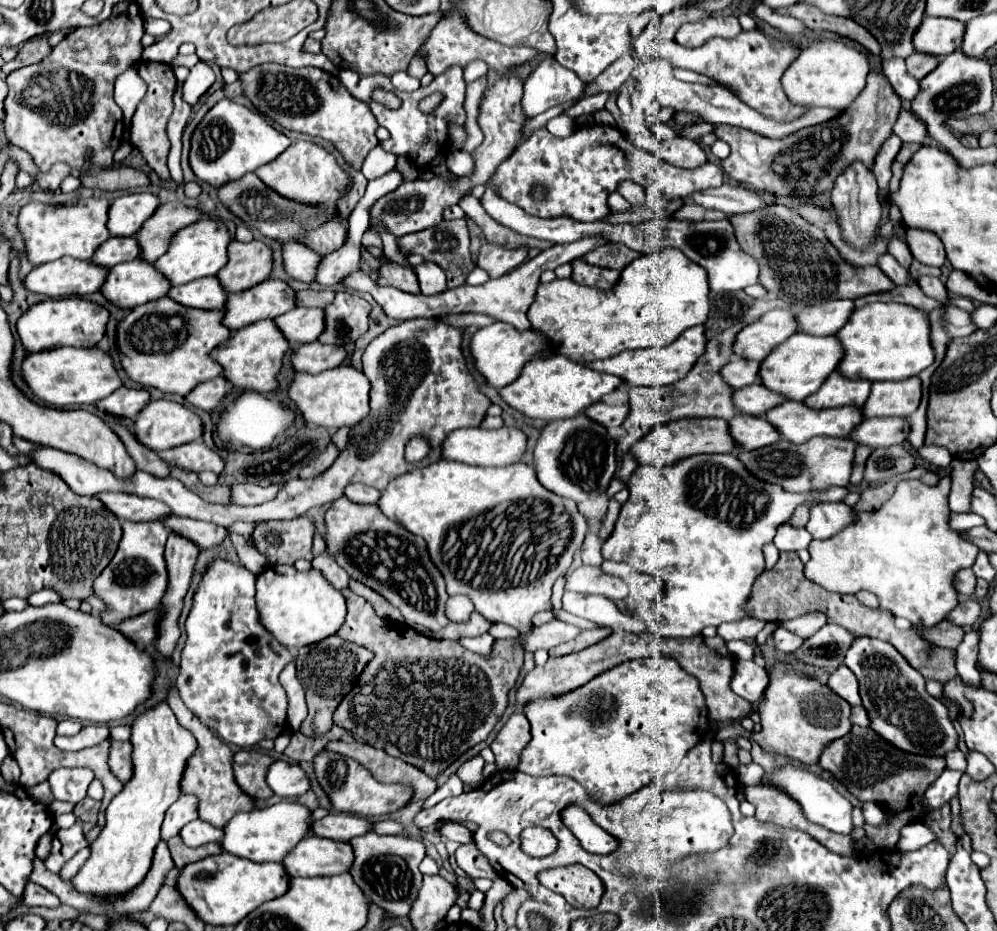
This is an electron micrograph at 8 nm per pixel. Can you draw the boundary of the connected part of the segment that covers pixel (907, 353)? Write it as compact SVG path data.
M870 303L866 307L854 309L848 323L836 333L836 339L844 347L844 359L838 365L840 375L848 379L868 379L868 381L902 381L918 375L934 361L934 351L930 345L930 325L926 313L900 303Z

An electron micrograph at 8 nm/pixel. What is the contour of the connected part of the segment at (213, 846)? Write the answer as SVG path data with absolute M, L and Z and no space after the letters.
M174 837L168 841L168 849L172 853L172 859L174 859L174 865L178 869L182 869L184 865L188 863L194 863L194 861L200 861L204 857L210 857L210 855L218 855L222 853L222 847L220 843L206 843L202 847L188 847L180 837Z

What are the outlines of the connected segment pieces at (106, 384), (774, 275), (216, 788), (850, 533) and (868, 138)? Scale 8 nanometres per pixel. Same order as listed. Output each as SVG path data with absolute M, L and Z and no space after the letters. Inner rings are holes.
M58 347L52 351L30 353L24 357L20 367L22 379L30 387L30 391L50 407L74 407L74 405L92 405L98 399L114 393L122 383L112 365L108 353L98 347L92 349L76 349L76 347Z
M770 205L760 211L744 213L744 215L732 215L732 227L736 231L736 239L740 247L748 255L752 255L760 263L760 285L766 287L768 293L774 293L776 297L788 301L794 307L804 307L804 305L816 305L822 301L830 299L858 299L862 295L870 293L880 293L880 291L890 291L892 283L890 279L878 269L878 267L866 267L866 269L854 269L848 263L844 263L838 255L838 251L832 247L832 243L826 239L824 231L808 221L804 221L800 215L796 215L788 207L780 205ZM880 279L888 279L888 287L880 285Z
M176 683L170 685L166 701L168 701L170 709L174 711L178 723L184 729L188 729L198 741L198 749L192 753L192 759L188 759L188 763L186 763L184 779L180 781L180 789L182 789L184 795L196 795L196 799L198 799L198 817L202 821L208 821L210 825L222 829L242 809L252 811L254 809L254 799L250 799L246 793L242 793L242 789L234 781L230 745L224 743L216 733L212 733L210 727L204 727L204 723L198 723L196 715L192 715L192 711L188 711L188 707L184 707L184 701L180 699L180 693L176 691Z
M944 474L938 485L928 487L920 481L902 481L896 487L896 493L890 501L886 501L876 511L858 513L856 523L848 525L838 535L826 541L812 541L810 561L804 567L804 573L810 581L822 585L834 593L858 593L860 589L868 589L880 599L880 607L892 611L896 617L906 617L916 623L916 627L930 627L946 619L946 615L958 605L958 593L952 585L954 573L964 567L972 567L978 547L974 543L964 541L956 531L948 529L948 493L950 493L950 477Z
M870 73L864 91L852 107L836 115L836 119L830 119L830 123L800 129L784 139L768 139L742 127L716 125L718 139L726 141L732 149L722 161L722 169L730 179L780 199L820 195L834 187L834 181L844 167L860 161L872 169L876 153L892 135L892 123L896 123L900 109L900 97L894 93L888 79L882 73Z

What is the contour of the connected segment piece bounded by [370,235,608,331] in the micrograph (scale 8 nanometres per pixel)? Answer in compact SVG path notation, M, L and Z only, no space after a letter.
M598 235L596 239L578 239L578 243L552 245L550 249L542 251L538 257L524 261L520 267L516 267L516 271L510 271L508 275L500 275L500 279L490 279L488 283L478 285L478 287L462 285L456 289L446 289L444 293L432 295L432 297L410 295L410 293L404 293L400 289L394 289L394 287L380 287L380 285L374 285L370 289L370 293L372 293L374 301L378 305L382 305L382 311L390 319L396 319L396 321L418 319L418 317L440 317L440 315L452 315L452 313L484 313L484 315L494 317L496 321L502 321L502 323L516 327L518 331L528 331L528 329L532 329L532 325L526 317L526 311L534 299L540 273L546 269L556 269L558 265L570 263L576 257L582 257L592 247L598 247L604 243L608 243L608 239L604 239L604 235Z

